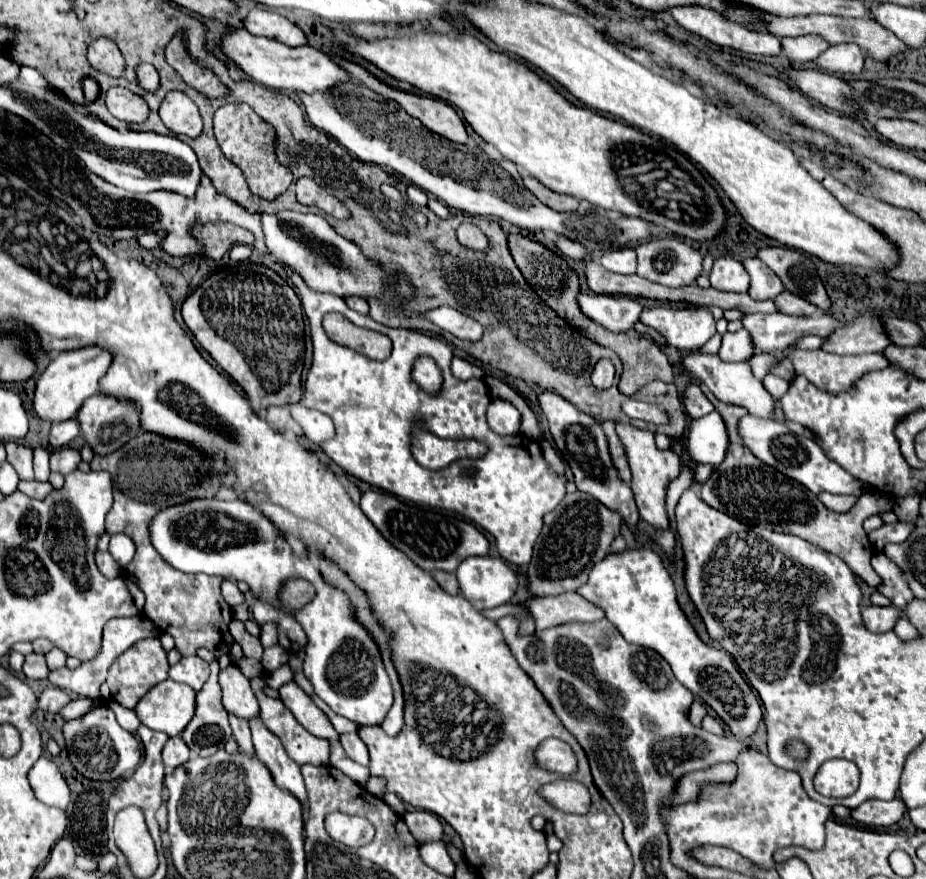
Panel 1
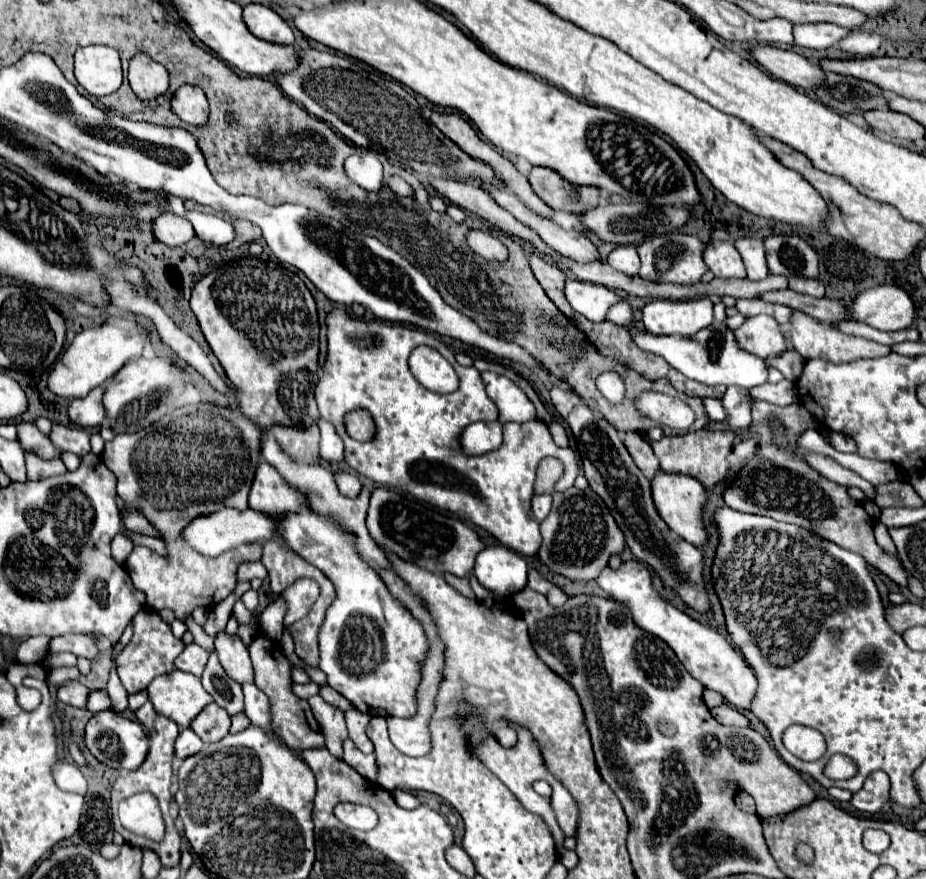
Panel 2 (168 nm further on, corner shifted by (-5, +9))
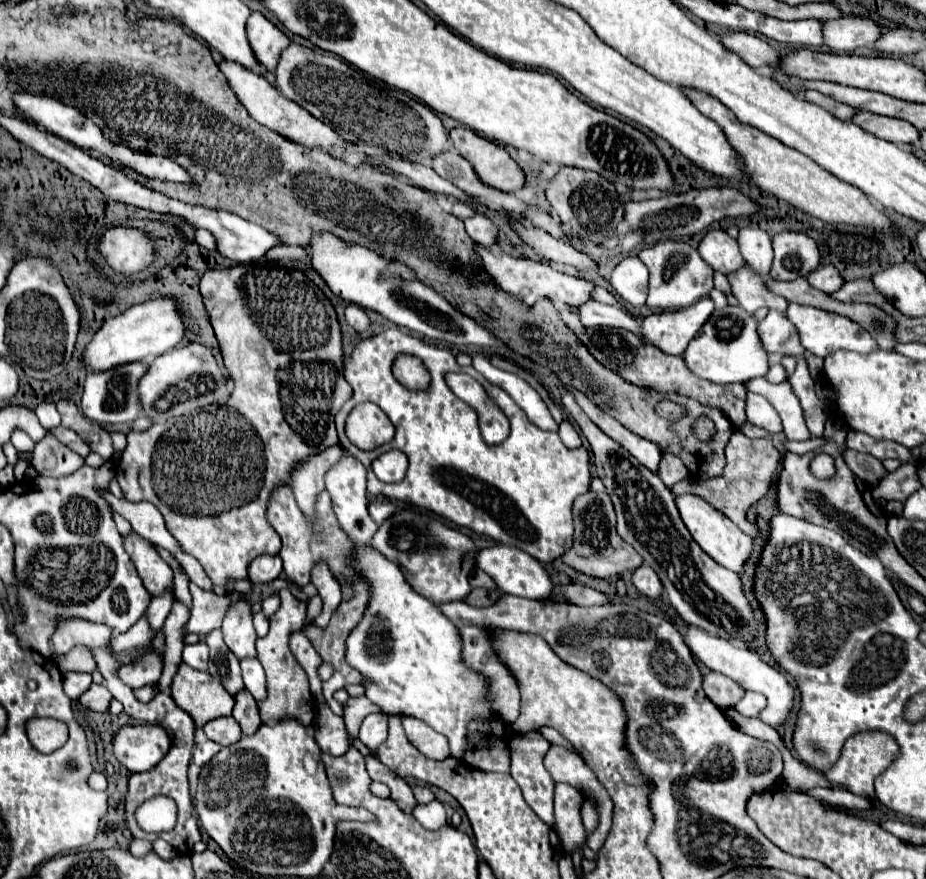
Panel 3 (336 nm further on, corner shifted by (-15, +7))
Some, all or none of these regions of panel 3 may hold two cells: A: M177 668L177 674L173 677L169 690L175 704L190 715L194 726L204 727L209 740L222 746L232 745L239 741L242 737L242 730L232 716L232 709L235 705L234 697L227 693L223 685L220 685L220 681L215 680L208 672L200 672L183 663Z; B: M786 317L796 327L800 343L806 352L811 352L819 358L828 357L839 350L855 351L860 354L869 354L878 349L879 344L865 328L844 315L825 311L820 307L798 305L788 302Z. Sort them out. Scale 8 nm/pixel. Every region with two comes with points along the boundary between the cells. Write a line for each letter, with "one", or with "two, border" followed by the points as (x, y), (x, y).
A: two, border (231, 715), (218, 716), (209, 720), (203, 726)
B: one

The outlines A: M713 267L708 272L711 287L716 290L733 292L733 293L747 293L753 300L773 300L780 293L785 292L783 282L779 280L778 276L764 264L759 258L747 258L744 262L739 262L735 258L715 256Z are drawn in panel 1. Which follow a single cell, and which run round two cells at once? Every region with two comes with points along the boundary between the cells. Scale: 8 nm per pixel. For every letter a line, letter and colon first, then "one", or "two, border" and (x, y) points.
A: two, border (743, 262), (742, 265), (749, 275), (749, 288), (747, 292)

